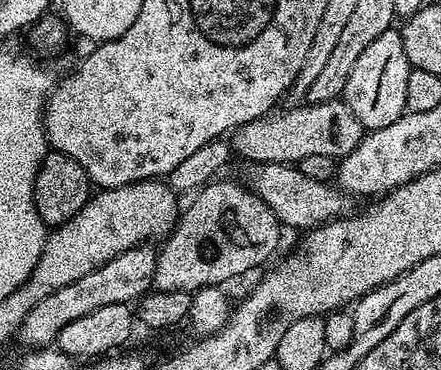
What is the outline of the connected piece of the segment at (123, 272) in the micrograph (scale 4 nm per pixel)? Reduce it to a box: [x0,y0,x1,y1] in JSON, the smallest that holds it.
[17,243,157,347]

